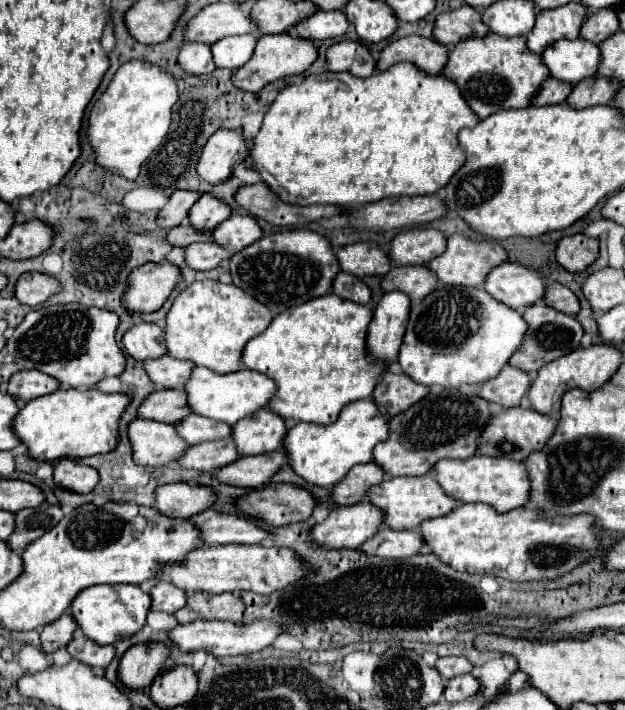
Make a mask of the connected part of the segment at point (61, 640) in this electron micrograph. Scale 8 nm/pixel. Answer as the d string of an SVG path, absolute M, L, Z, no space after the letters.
M65 611L55 623L49 623L47 627L43 627L43 631L41 631L41 649L45 653L55 653L57 649L65 647L73 639L75 629L77 629L77 625L75 625L71 613Z

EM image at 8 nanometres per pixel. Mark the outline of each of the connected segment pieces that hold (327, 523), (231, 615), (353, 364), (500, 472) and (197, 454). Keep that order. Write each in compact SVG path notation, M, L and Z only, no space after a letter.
M361 501L349 507L333 507L327 519L313 525L307 535L311 535L311 543L323 543L323 547L359 549L381 525L381 511L367 501Z
M191 593L187 597L187 605L175 613L175 619L179 623L191 623L197 619L217 619L217 621L231 621L241 623L245 605L243 601L233 593Z
M333 293L311 299L303 305L279 313L271 321L271 325L261 335L251 339L251 343L247 343L247 347L243 349L243 367L267 375L277 385L267 407L273 413L281 415L285 421L293 419L293 421L329 425L337 419L345 403L371 397L371 391L375 389L375 383L385 369L381 363L369 363L365 353L365 333L371 317L373 309L369 305L359 305L347 299L339 299Z
M473 455L465 461L439 461L435 465L435 481L443 485L443 491L451 495L459 503L487 503L495 507L499 513L517 509L527 503L529 495L529 479L525 465L513 459L503 457L485 457Z
M219 439L215 443L191 445L177 463L179 467L187 467L187 469L215 471L235 459L239 459L235 443L231 439Z

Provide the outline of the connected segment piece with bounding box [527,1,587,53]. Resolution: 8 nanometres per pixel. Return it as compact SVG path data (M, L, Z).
M571 1L557 9L539 11L535 27L527 35L527 49L533 53L543 53L545 47L559 39L577 39L585 13L587 9L579 1Z

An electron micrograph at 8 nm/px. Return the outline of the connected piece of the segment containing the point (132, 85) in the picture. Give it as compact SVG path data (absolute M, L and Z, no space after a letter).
M129 61L119 67L107 91L93 103L87 125L87 141L95 153L95 165L135 181L141 163L163 141L171 123L171 107L177 101L177 85L161 67Z

